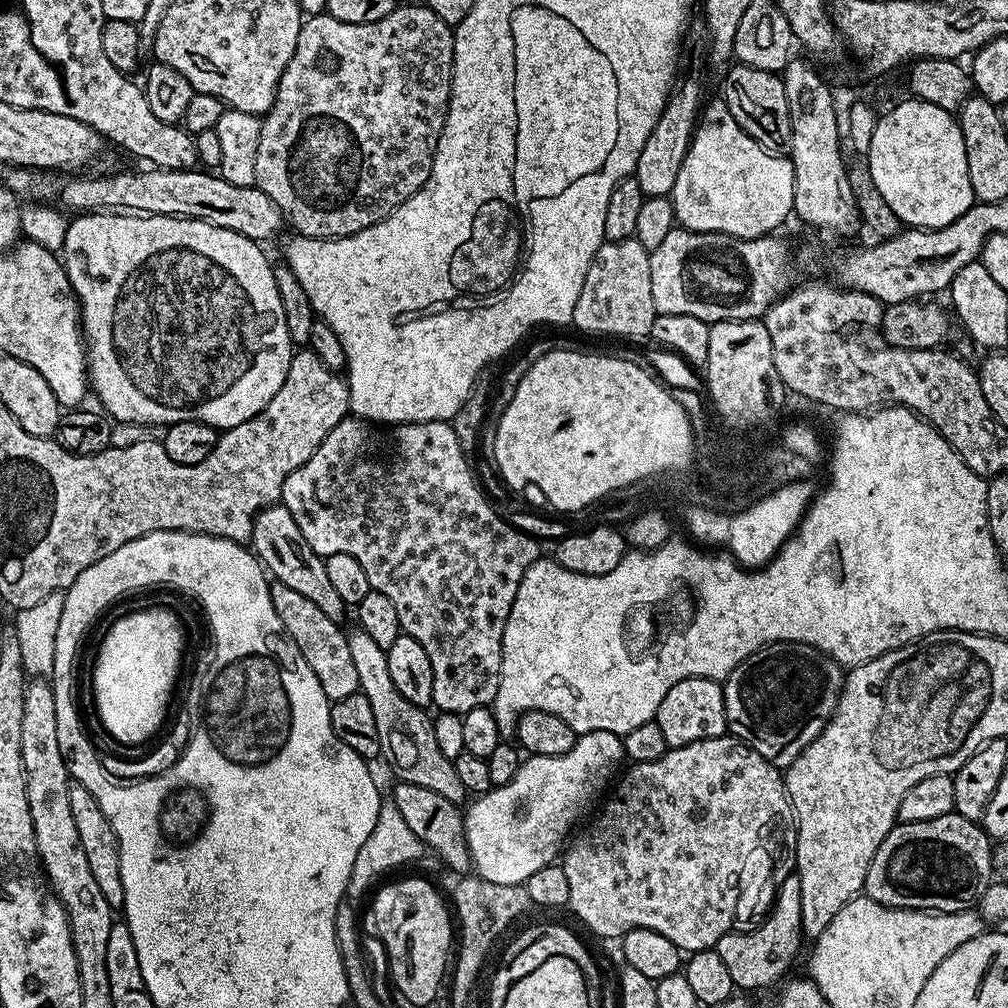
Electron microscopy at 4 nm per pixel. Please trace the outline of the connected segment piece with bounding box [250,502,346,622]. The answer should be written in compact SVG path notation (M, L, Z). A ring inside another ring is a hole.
M283 502L271 504L256 515L250 544L275 583L290 586L290 590L298 590L302 598L310 598L310 602L314 602L314 606L318 606L318 610L322 610L326 618L343 621L346 605L338 590L334 590L330 577L326 575L325 557L314 554L314 549L311 548L310 542L306 542L302 530L298 530L294 514L286 510Z

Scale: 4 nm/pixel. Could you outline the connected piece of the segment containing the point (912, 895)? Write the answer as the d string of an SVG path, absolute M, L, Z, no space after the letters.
M953 810L926 822L897 823L866 870L863 895L887 908L967 912L979 905L993 879L992 872L994 876L994 844L988 833L977 821L962 818Z

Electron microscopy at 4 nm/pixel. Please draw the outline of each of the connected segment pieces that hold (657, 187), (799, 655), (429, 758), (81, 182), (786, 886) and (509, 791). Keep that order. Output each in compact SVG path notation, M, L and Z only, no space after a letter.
M688 80L682 84L673 91L654 130L650 130L650 138L646 138L642 146L642 154L638 154L634 175L638 186L642 186L645 197L671 197L674 182L678 182L678 170L682 170L682 162L692 144L692 134L702 111L702 99L700 100L700 88L694 81Z
M765 644L750 654L750 658L740 663L723 681L728 732L762 754L762 758L766 758L766 762L775 768L786 770L794 758L798 758L802 750L806 750L806 746L810 746L810 742L822 734L829 718L836 713L836 701L840 698L845 675L845 669L841 665L808 644Z
M353 630L347 633L347 637L350 658L354 658L354 670L358 670L360 691L366 698L370 698L370 706L374 709L374 722L378 722L380 756L388 759L389 766L396 771L395 779L414 786L426 786L426 790L434 790L434 794L450 798L450 802L457 806L463 805L466 793L462 781L458 779L455 763L448 760L446 754L442 754L438 741L434 739L433 717L427 716L429 713L425 709L398 694L398 686L394 686L394 678L390 678L387 651L378 646L378 642L370 638L370 634Z
M15 166L9 167L7 169L8 172L5 174L4 178L2 178L2 184L9 188L10 191L13 192L14 195L19 198L27 198L32 202L56 202L56 199L60 196L60 201L58 201L59 207L61 209L67 210L69 213L72 211L72 214L87 214L90 212L99 212L101 210L127 210L132 214L151 214L153 216L184 216L187 220L201 220L202 222L210 222L214 226L222 226L226 230L234 230L238 234L242 234L246 238L250 238L251 240L257 242L265 242L264 240L268 240L271 236L276 236L280 232L280 227L285 227L286 221L284 215L278 210L278 206L274 206L274 202L270 202L270 198L265 194L263 190L255 186L249 186L247 188L244 184L235 184L232 180L223 180L222 177L216 176L220 174L213 174L208 170L177 170L174 168L157 168L155 166L149 167L147 169L149 172L114 172L110 176L80 176L84 174L72 174L69 180L60 181L58 177L59 175L53 174L48 170L33 170L30 168L18 168Z
M793 874L782 882L775 904L759 928L753 928L750 932L727 932L725 936L718 938L715 950L718 958L722 958L722 962L727 966L737 989L768 988L775 980L783 981L789 975L788 967L795 962L796 955L800 952L800 940L804 939L800 878Z
M594 730L577 735L574 746L561 756L528 756L510 782L493 786L490 791L477 795L473 799L476 801L472 805L469 803L464 812L464 837L468 843L468 853L472 855L475 875L481 876L486 882L523 884L530 874L553 863L561 855L569 839L568 831L575 826L580 811L604 787L607 789L613 783L614 777L621 771L620 763L625 763L625 760L621 737L606 730Z

